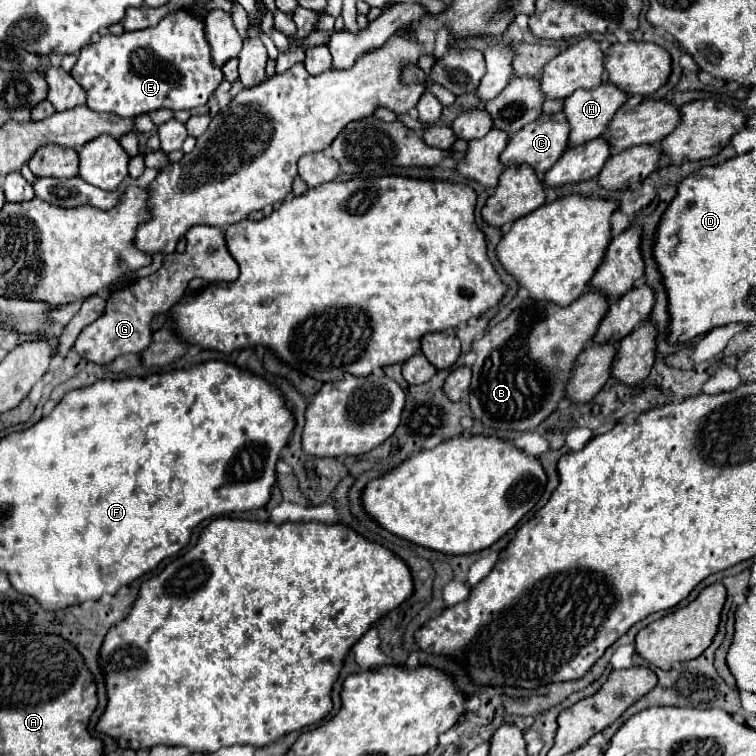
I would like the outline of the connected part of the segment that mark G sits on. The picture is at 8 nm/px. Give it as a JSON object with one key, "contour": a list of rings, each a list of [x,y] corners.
{"contour":[[[190,227],[186,241],[188,245],[184,253],[174,251],[164,255],[164,265],[156,273],[138,279],[130,287],[108,297],[106,311],[94,323],[86,325],[74,343],[80,357],[98,365],[110,365],[120,355],[142,353],[142,349],[150,345],[150,337],[154,333],[152,319],[156,315],[166,315],[168,309],[172,309],[182,299],[192,279],[200,277],[208,283],[230,283],[238,279],[238,263],[230,257],[230,251],[226,249],[226,237],[220,227]]]}

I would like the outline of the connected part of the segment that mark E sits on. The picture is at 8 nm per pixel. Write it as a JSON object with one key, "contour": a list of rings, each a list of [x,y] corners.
{"contour":[[[186,9],[166,15],[156,27],[124,33],[120,37],[114,37],[114,35],[98,37],[96,41],[88,43],[82,49],[78,63],[72,69],[72,75],[86,89],[90,109],[114,113],[118,117],[130,117],[130,119],[140,117],[144,113],[152,113],[156,109],[190,111],[190,109],[202,107],[208,103],[216,87],[224,81],[222,69],[216,67],[210,57],[210,43],[206,41],[204,19],[196,17]]]}

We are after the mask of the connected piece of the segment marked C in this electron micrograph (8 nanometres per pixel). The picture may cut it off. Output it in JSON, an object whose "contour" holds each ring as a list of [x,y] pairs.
{"contour":[[[554,113],[554,115],[542,115],[538,121],[532,121],[530,125],[526,125],[522,131],[514,133],[510,139],[510,145],[504,149],[502,153],[502,163],[504,167],[510,165],[520,165],[520,163],[528,163],[534,167],[534,171],[538,173],[538,177],[544,177],[544,173],[560,159],[560,155],[568,149],[568,141],[570,141],[570,123],[566,121],[564,113]]]}

